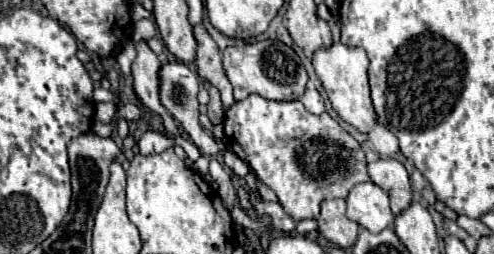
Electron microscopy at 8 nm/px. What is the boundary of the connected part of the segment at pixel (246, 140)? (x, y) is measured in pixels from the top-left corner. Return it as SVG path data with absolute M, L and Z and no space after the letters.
M249 95L225 111L223 129L227 147L231 143L231 151L277 193L293 221L317 219L323 199L345 197L353 185L367 181L361 145L329 113L311 115L301 101L267 101Z

